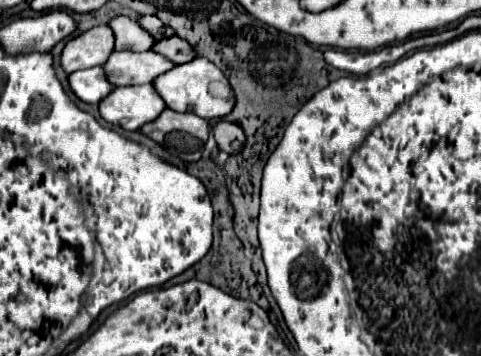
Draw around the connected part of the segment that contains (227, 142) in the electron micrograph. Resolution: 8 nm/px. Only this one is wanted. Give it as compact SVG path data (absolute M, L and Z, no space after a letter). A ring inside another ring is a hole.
M224 120L216 122L212 126L212 136L214 136L218 148L228 154L240 152L240 148L244 146L244 132L240 126L236 126L232 122L224 122Z

